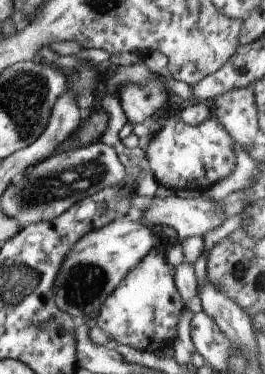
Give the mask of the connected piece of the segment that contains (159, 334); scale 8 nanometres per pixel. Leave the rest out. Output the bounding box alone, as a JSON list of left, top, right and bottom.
[95,248,184,352]

